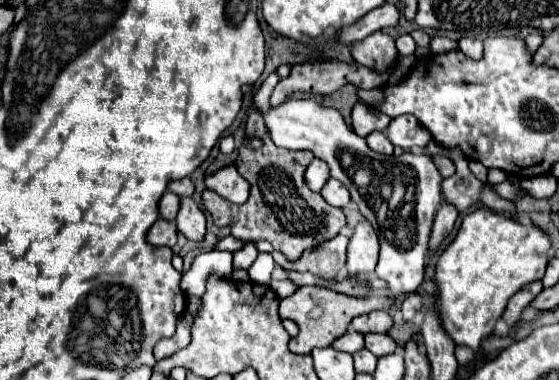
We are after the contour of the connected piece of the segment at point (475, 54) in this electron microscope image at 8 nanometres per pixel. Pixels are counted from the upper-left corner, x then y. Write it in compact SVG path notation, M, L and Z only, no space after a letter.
M469 37L459 39L459 49L471 59L481 59L483 55L483 43L479 39L469 39Z

